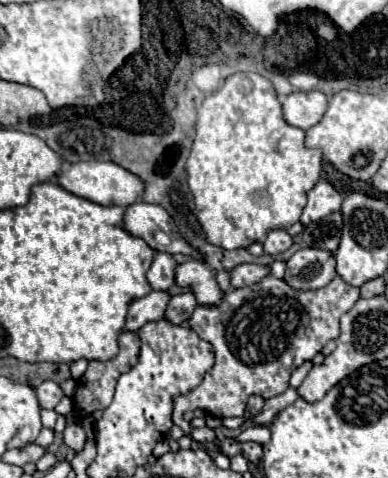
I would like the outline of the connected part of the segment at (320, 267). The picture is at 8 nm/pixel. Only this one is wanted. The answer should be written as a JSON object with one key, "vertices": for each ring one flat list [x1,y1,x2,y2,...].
{"vertices":[[303,248,287,260,285,282,295,290,315,290,335,278,335,258,329,250]]}

